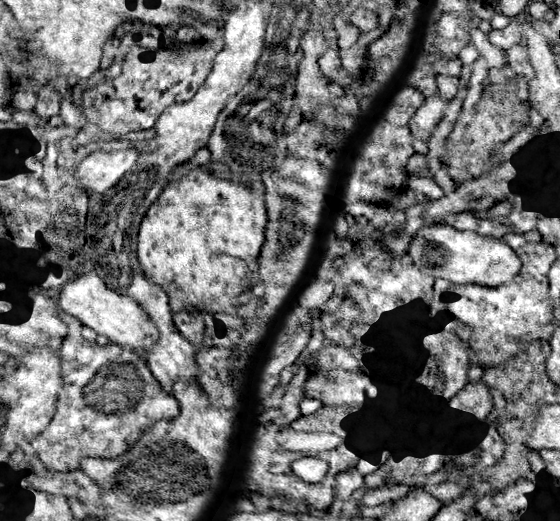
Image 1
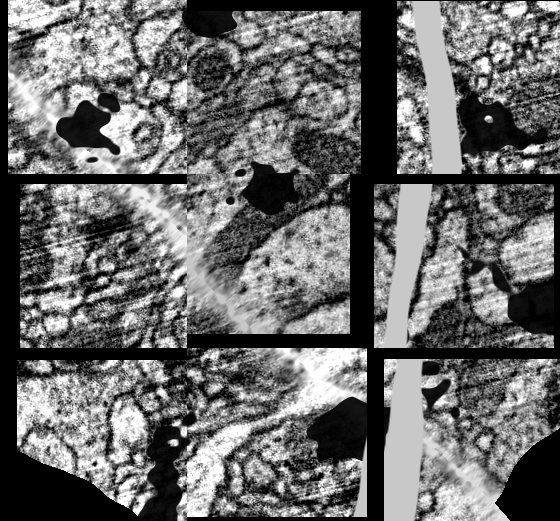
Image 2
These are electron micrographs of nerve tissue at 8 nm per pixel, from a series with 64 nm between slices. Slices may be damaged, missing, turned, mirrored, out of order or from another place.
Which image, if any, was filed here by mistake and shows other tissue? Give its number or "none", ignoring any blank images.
none

